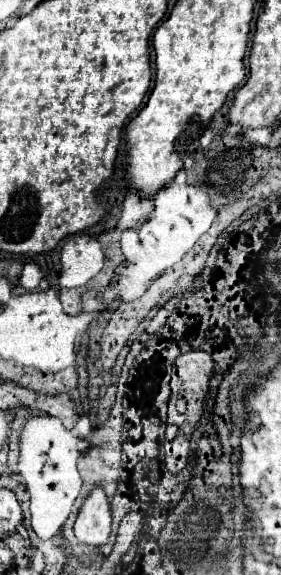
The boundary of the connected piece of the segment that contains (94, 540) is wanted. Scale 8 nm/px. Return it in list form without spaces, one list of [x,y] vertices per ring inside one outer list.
[[[96,486],[86,496],[86,500],[78,512],[78,518],[74,524],[76,538],[82,544],[88,544],[92,548],[100,548],[102,544],[108,542],[110,524],[112,524],[112,516],[110,516],[108,498],[106,498],[104,490]]]

